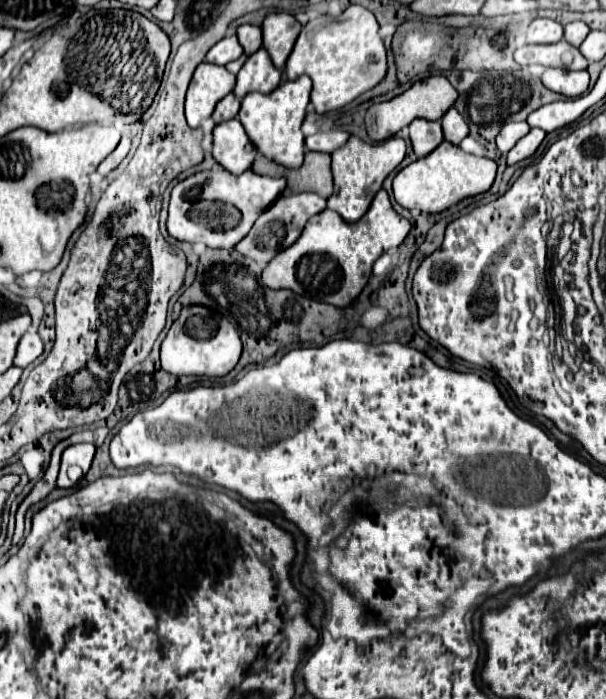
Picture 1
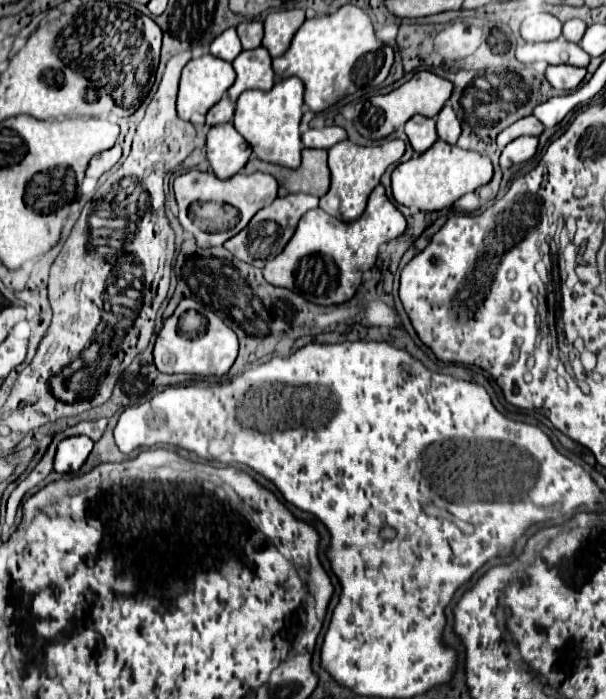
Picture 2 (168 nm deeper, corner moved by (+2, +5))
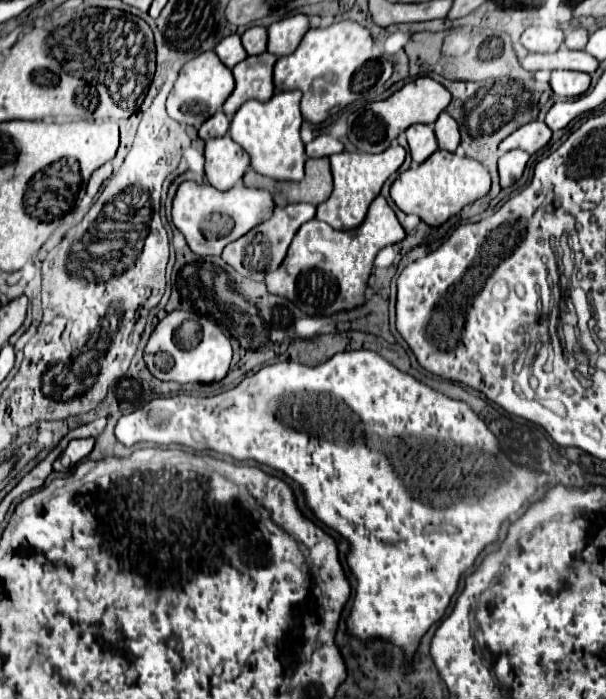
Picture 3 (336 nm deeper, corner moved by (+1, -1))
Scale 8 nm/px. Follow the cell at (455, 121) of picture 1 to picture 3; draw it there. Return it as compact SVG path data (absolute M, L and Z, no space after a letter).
M443 112L435 120L433 130L435 130L435 136L437 136L439 148L443 148L447 152L455 152L455 148L459 146L459 126L447 112Z

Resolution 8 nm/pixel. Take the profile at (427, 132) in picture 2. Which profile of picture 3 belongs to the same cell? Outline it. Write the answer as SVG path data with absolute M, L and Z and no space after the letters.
M413 124L405 132L407 142L409 142L409 152L415 164L425 162L435 150L437 150L437 140L435 132L429 124Z

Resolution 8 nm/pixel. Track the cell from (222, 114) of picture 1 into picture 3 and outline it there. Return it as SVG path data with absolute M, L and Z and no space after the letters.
M217 112L209 120L203 122L203 126L199 128L199 138L209 140L209 138L225 136L227 132L229 132L229 120L227 120L227 116L223 112Z

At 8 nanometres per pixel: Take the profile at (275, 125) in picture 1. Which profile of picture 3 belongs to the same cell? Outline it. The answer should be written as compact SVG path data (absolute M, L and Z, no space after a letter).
M277 92L269 102L247 100L231 120L231 138L249 154L251 168L273 180L299 182L303 178L303 166L307 160L303 142L299 138L301 112L299 112L301 92Z

